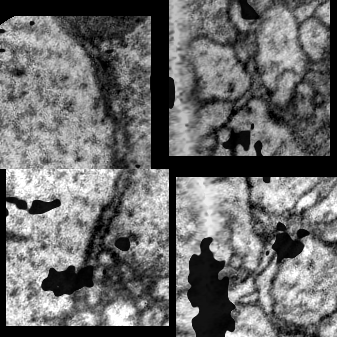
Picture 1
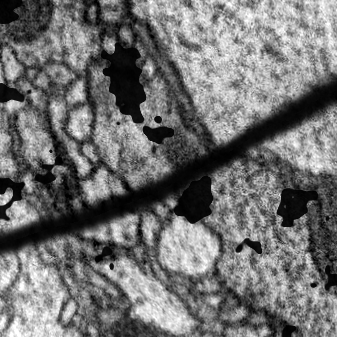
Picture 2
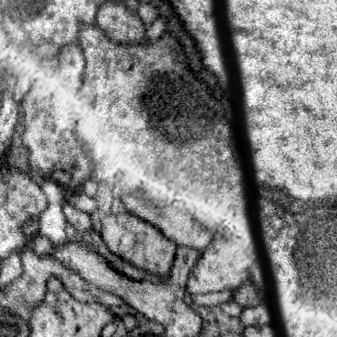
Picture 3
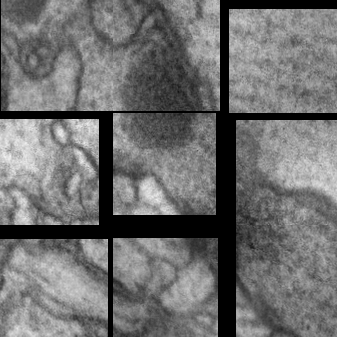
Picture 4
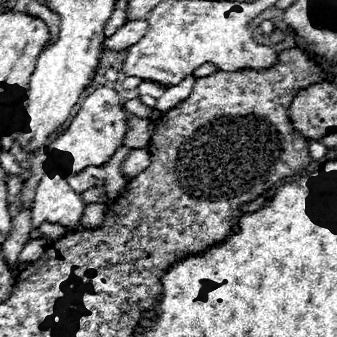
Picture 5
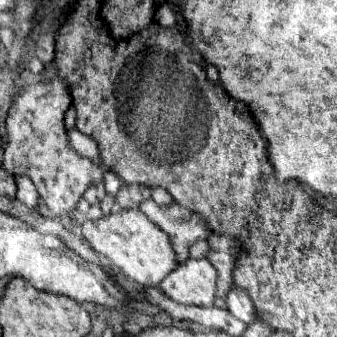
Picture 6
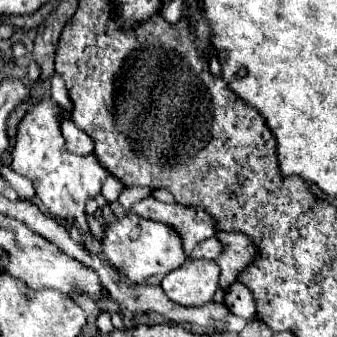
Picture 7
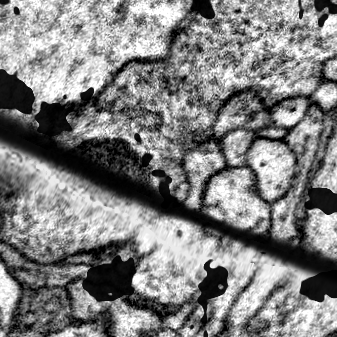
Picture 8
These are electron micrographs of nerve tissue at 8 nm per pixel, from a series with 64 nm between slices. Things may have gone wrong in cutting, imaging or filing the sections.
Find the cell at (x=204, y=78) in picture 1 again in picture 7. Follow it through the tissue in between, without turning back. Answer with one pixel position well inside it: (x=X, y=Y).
(x=196, y=282)

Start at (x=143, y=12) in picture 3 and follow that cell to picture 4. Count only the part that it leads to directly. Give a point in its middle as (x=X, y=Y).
(x=139, y=11)

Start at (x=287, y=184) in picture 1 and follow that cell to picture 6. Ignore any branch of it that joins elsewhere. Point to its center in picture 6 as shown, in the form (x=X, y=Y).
(x=142, y=251)

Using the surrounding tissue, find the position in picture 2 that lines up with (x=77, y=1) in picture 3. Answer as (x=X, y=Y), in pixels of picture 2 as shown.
(x=80, y=22)

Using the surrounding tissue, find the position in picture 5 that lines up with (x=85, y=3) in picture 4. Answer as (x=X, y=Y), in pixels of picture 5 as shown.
(x=326, y=74)

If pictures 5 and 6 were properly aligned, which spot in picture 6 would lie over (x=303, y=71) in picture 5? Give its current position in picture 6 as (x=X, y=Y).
(x=80, y=28)

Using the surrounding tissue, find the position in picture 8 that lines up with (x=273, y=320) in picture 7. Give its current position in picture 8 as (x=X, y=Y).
(x=313, y=81)

